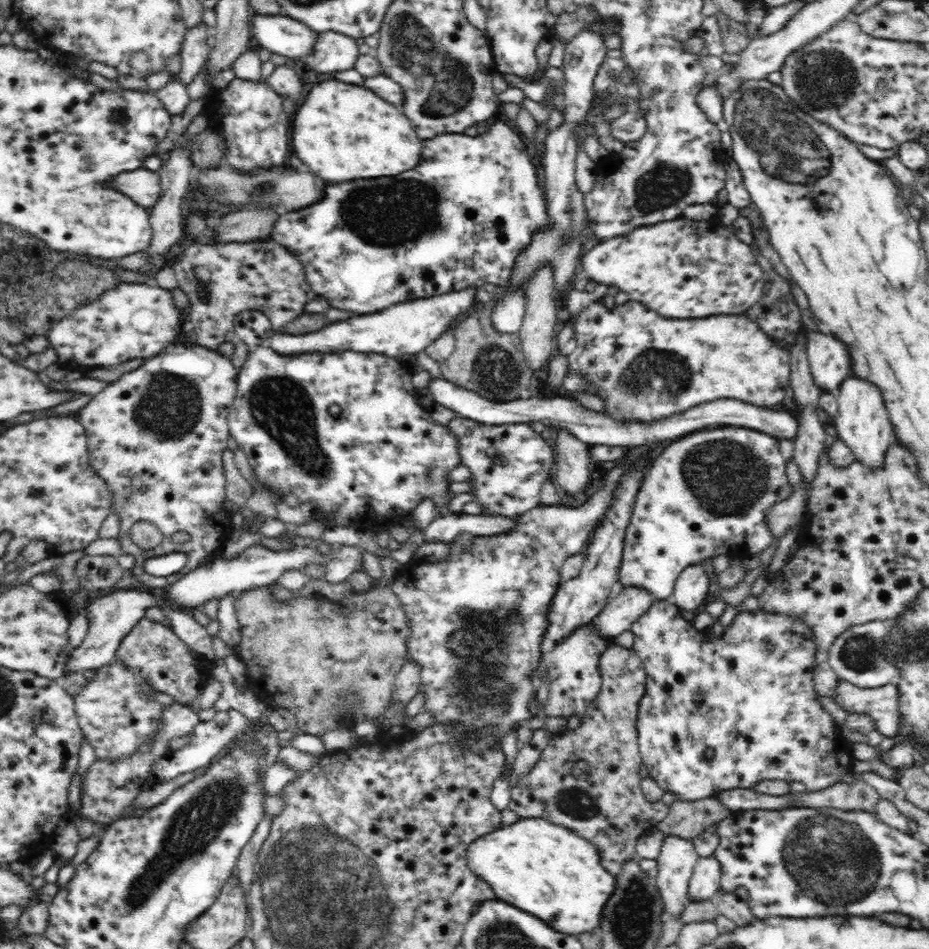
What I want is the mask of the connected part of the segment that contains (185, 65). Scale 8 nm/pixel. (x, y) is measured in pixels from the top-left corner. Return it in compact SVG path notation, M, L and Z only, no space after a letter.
M200 22L194 28L187 28L182 42L181 70L175 74L175 78L184 86L188 86L198 73L206 67L209 52L212 48L208 47L206 39L208 34L214 34L215 27L210 28L204 22Z

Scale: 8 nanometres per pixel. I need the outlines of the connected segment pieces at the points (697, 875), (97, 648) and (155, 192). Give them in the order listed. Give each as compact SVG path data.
M711 855L698 857L689 881L688 902L709 899L720 890L720 862Z
M123 589L110 592L108 595L92 601L86 608L86 618L88 619L88 630L82 643L74 648L68 662L67 671L83 672L83 670L96 670L101 666L106 666L115 662L118 646L122 638L136 626L144 616L148 608L158 608L160 599L151 592L137 591L134 589Z
M145 167L116 174L114 178L106 180L104 186L118 188L120 193L130 197L136 204L150 207L160 200L162 190L159 173Z

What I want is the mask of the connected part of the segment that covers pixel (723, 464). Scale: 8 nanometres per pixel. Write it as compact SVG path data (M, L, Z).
M717 426L710 430L695 431L694 433L674 440L660 455L649 460L649 468L640 485L638 494L636 494L636 502L634 502L634 508L632 508L632 518L630 518L630 524L628 524L626 536L624 536L622 564L618 568L619 581L624 587L636 586L648 591L656 600L671 600L678 574L686 566L702 564L702 562L712 560L714 556L720 556L722 554L729 558L744 559L751 555L762 553L774 540L773 534L770 532L769 526L765 521L765 512L773 504L786 500L794 492L793 486L789 483L786 469L787 462L779 451L779 440L750 428L728 428L728 426L718 428Z

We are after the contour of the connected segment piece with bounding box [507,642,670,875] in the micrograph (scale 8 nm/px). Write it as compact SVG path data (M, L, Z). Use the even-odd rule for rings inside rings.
M612 642L601 654L597 670L602 675L600 694L586 706L586 716L580 720L579 727L571 733L566 730L566 734L550 738L537 765L511 790L507 808L516 812L519 818L545 819L554 825L573 830L598 849L604 869L611 875L616 875L626 860L636 856L638 838L667 818L670 808L661 800L646 801L640 785L639 772L643 763L639 754L636 724L638 704L646 690L646 669L640 657L632 648L627 649Z

